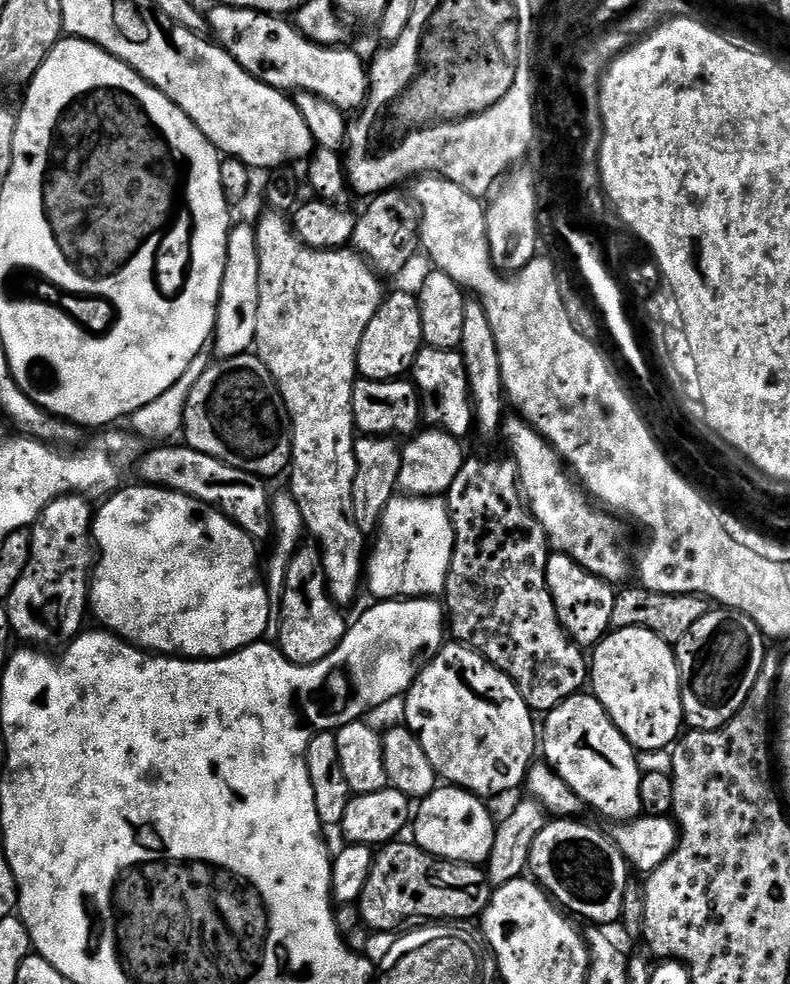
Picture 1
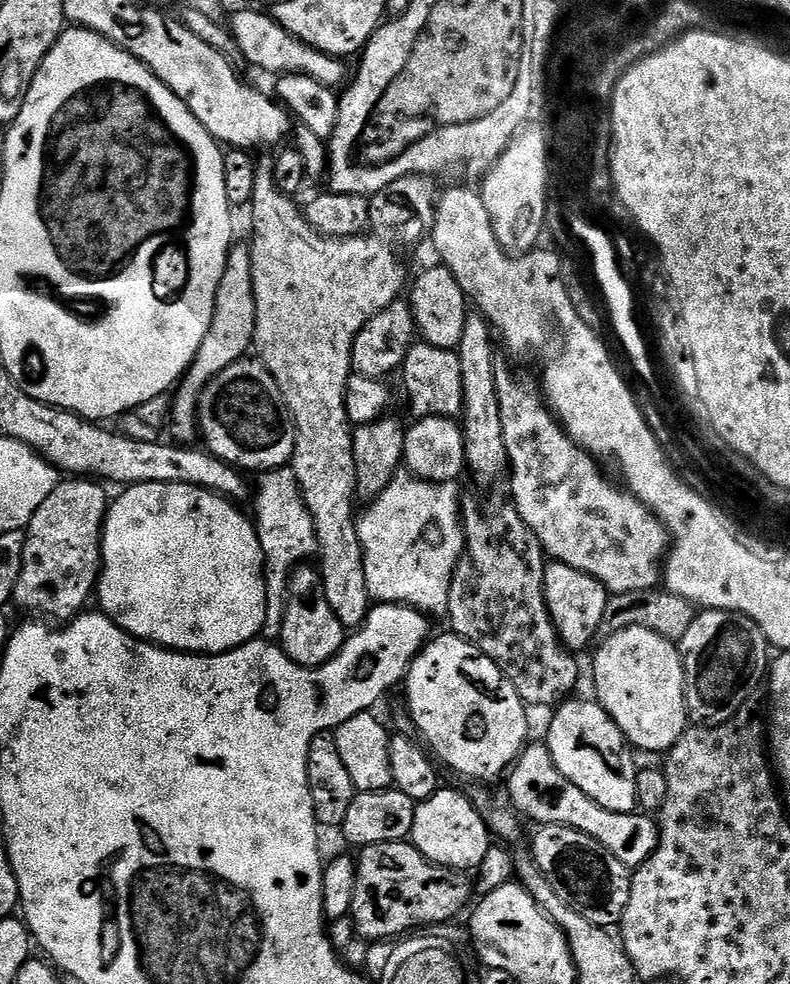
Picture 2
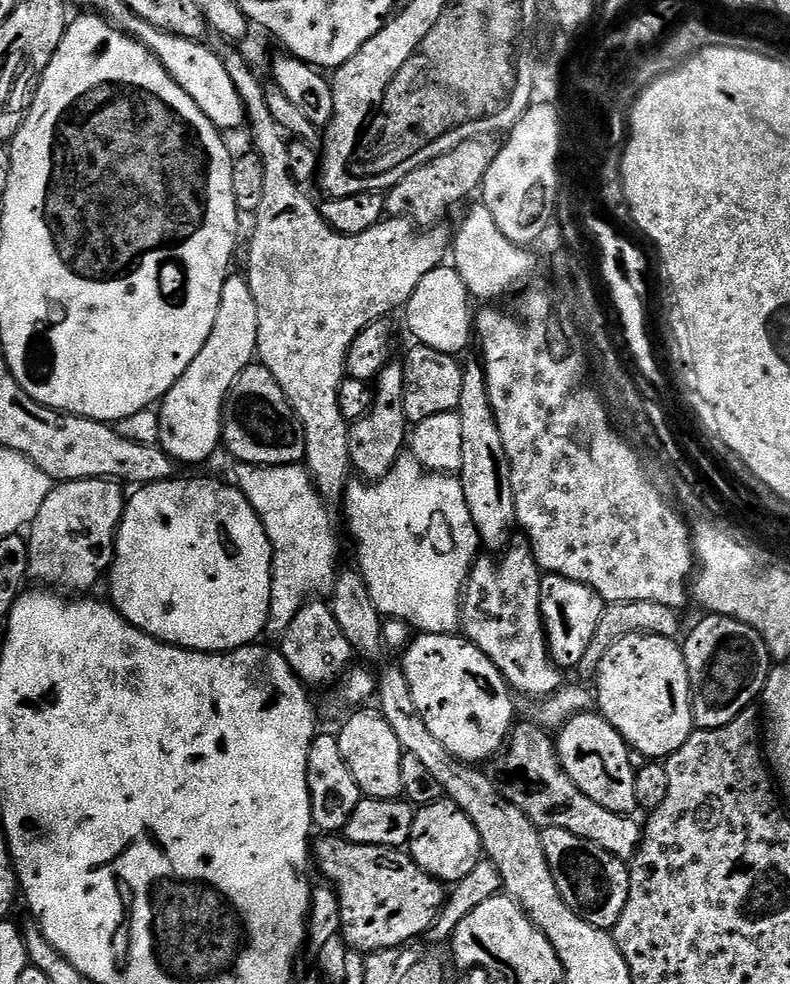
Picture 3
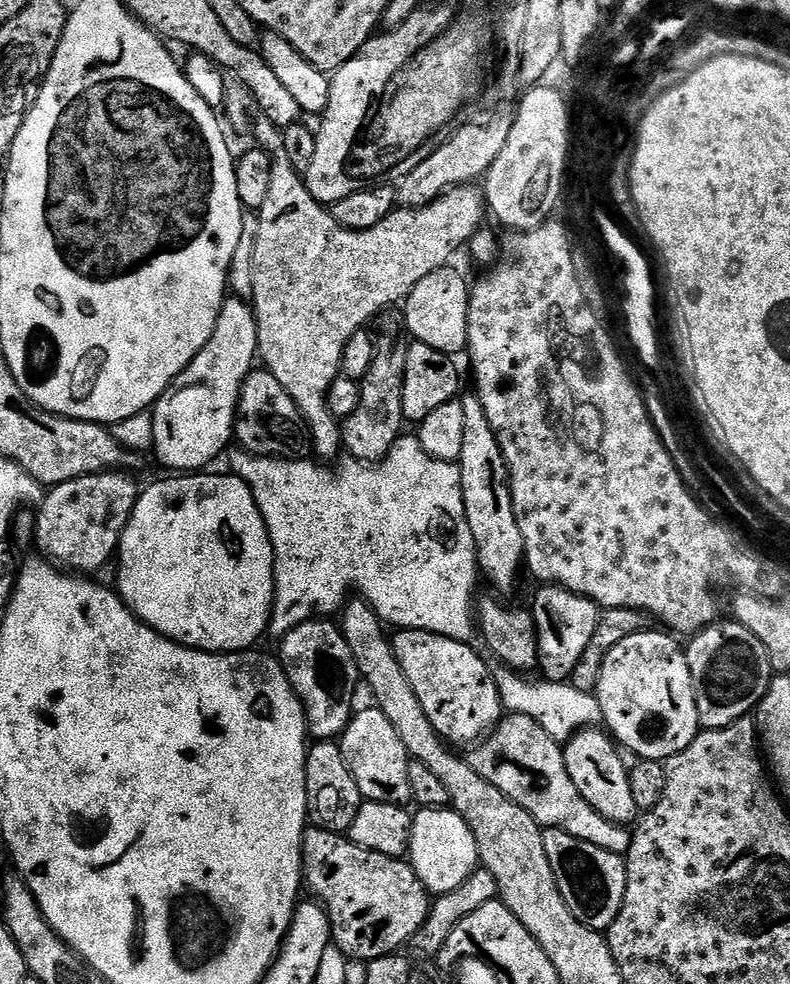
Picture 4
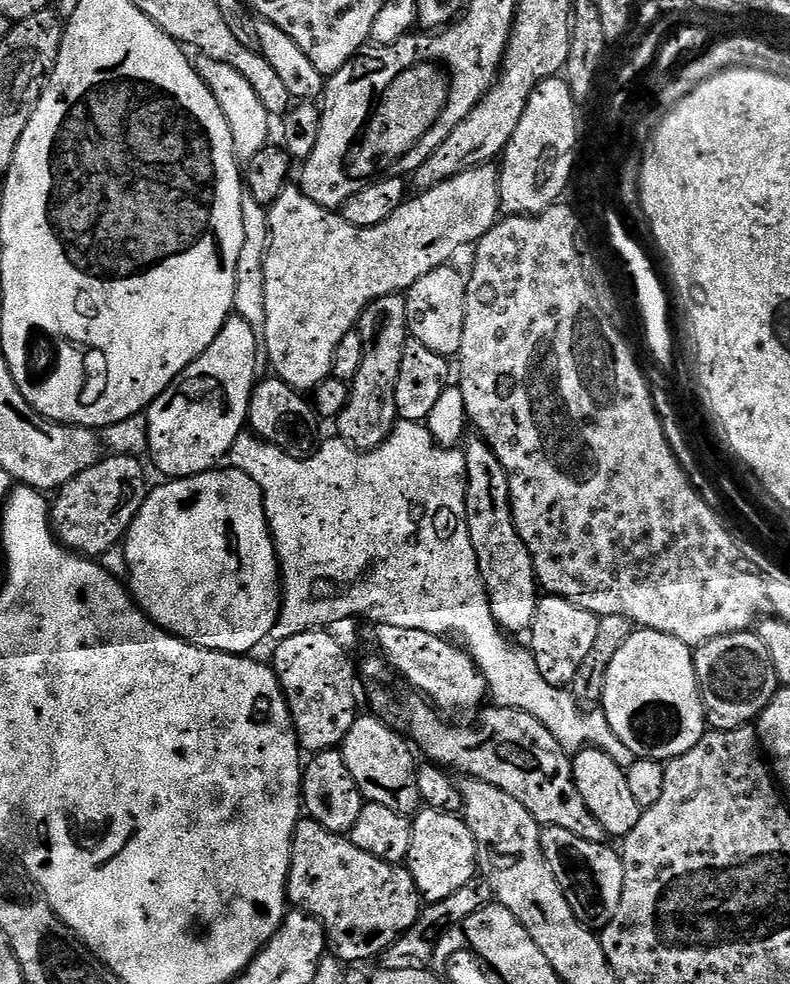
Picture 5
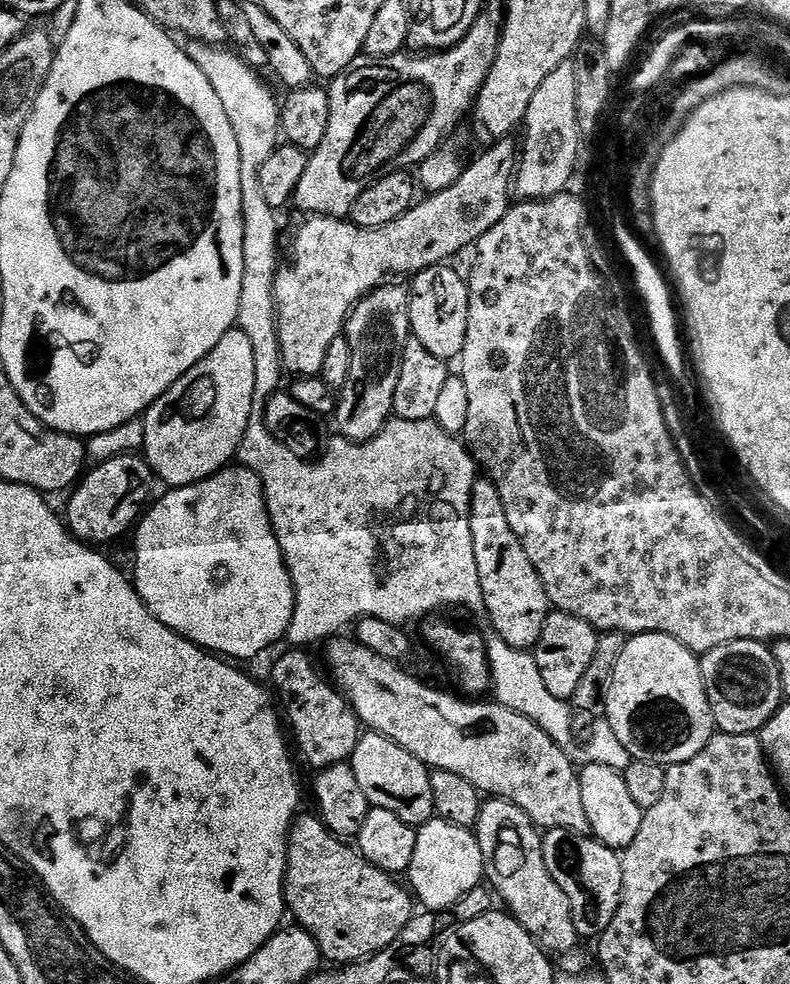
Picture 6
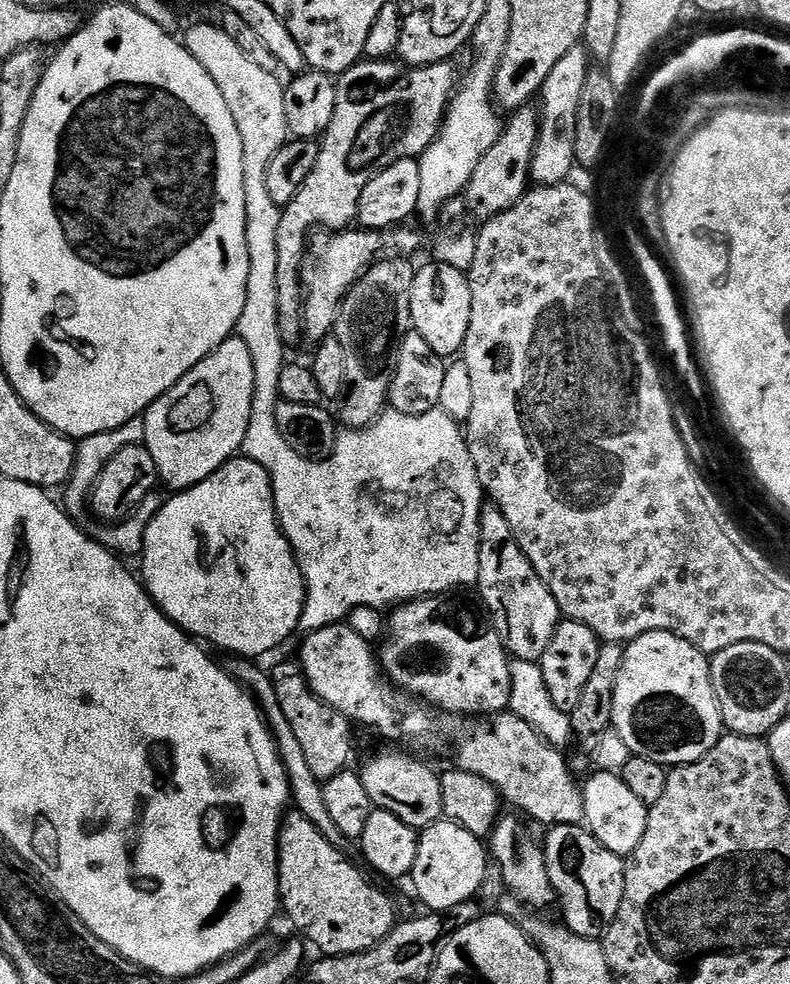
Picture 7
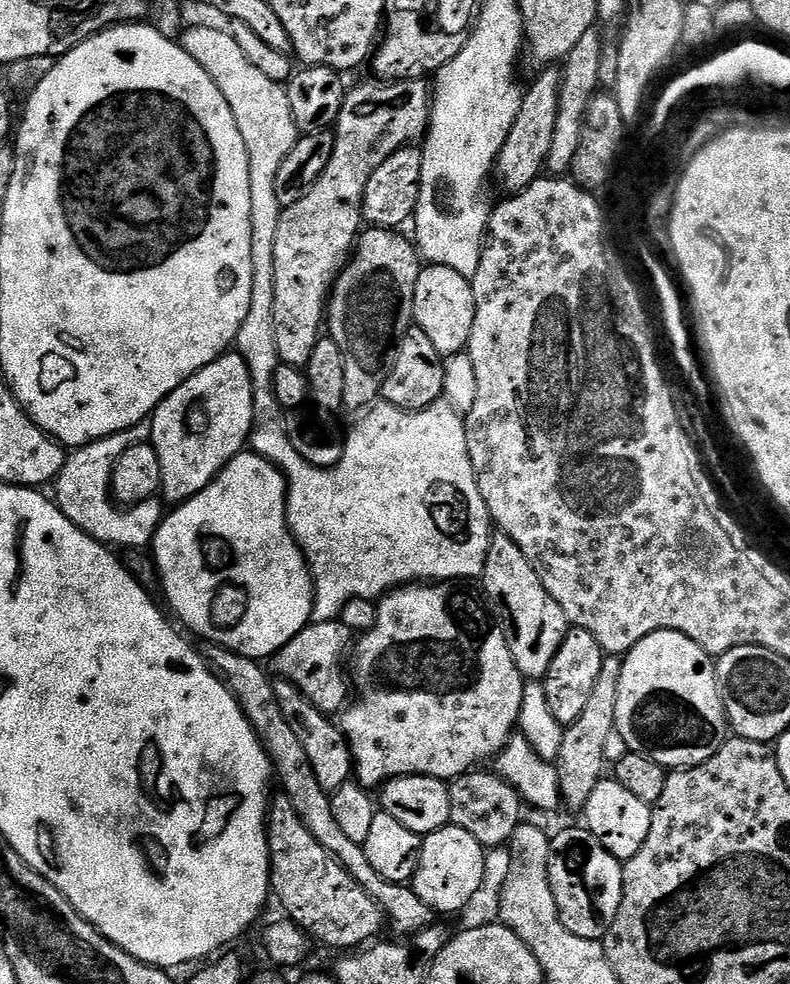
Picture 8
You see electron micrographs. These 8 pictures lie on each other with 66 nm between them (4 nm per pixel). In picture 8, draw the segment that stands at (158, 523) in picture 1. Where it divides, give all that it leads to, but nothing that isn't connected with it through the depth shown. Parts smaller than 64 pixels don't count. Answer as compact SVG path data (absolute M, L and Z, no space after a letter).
M254 451L239 452L201 492L194 494L183 504L175 505L165 515L150 545L150 556L156 566L159 587L164 587L164 596L172 607L171 615L177 621L180 619L190 631L197 632L202 638L201 641L220 644L223 648L229 648L246 658L264 662L275 656L278 650L282 650L282 646L286 646L286 642L290 642L290 638L301 632L312 619L312 574L308 571L308 561L304 559L304 553L297 546L296 539L288 528L288 481L281 469Z

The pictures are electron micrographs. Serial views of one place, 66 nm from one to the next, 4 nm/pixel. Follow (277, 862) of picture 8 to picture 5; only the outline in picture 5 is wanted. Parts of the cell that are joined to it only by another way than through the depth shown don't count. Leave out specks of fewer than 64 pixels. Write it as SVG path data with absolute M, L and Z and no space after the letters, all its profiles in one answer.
M302 818L296 823L292 839L292 861L288 871L288 903L293 909L308 912L315 920L324 923L324 939L331 955L339 958L345 965L356 966L360 960L383 957L384 951L397 938L404 935L419 918L422 911L422 897L414 878L407 867L387 864L366 850L358 850L348 836L339 836L318 822Z

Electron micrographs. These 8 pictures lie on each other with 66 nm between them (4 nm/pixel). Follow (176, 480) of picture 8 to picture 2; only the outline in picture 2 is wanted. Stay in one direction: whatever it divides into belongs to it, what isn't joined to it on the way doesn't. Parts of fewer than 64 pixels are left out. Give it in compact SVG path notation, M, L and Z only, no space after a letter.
M233 247L228 253L228 261L224 267L222 274L222 282L218 282L218 294L216 295L216 309L212 315L210 322L210 330L206 334L206 338L202 342L202 346L198 350L198 354L192 359L192 364L188 371L184 373L179 381L178 387L175 389L176 401L172 404L172 436L173 441L179 442L181 445L188 446L193 443L192 439L198 436L198 409L200 407L200 395L203 394L209 382L218 374L222 374L222 370L226 370L226 366L230 366L234 362L245 359L249 355L250 349L254 344L256 334L256 303L254 302L254 278L252 277L252 253L247 247Z

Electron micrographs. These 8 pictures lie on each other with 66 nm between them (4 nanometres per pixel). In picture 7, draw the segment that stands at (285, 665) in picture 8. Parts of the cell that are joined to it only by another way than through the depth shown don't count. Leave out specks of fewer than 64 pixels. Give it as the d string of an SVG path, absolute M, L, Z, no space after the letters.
M348 623L322 626L322 630L307 633L303 639L300 644L300 656L298 655L300 668L304 671L304 677L308 679L308 685L312 687L314 694L318 694L318 698L322 698L331 708L344 713L357 725L365 724L368 728L377 728L388 740L405 740L408 744L432 744L439 738L441 713L433 710L423 700L397 691L382 675L373 645L354 630L350 630Z

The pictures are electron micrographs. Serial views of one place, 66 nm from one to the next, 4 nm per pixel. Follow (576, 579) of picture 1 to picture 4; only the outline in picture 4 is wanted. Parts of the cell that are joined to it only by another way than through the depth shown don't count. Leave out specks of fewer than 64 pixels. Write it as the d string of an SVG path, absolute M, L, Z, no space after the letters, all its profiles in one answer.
M544 586L539 590L541 592L530 603L538 642L538 672L551 683L563 684L571 681L574 666L578 666L582 659L594 630L598 630L602 609L593 600L582 598L565 588Z

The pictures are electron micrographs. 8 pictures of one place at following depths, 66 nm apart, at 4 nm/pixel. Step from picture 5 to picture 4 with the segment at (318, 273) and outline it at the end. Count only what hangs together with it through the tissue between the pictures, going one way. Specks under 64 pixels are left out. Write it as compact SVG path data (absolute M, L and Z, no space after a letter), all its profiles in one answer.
M257 115L254 120L254 125L250 132L256 135L255 143L263 148L272 158L272 169L270 170L270 191L266 197L266 202L262 202L262 206L258 210L258 234L256 235L256 249L254 250L254 286L252 287L252 295L250 297L250 307L256 314L256 333L258 334L258 356L262 361L263 367L270 374L274 374L274 378L278 378L278 382L282 382L282 390L286 390L286 394L290 394L290 398L294 398L294 402L298 406L298 410L306 418L308 429L312 431L312 447L311 451L315 453L321 461L332 462L341 455L342 452L342 424L341 421L334 418L334 414L330 414L330 406L328 405L328 391L334 382L334 378L341 375L340 363L342 362L342 350L346 350L346 342L350 342L350 338L354 333L361 331L367 322L375 321L376 317L381 312L391 309L393 306L399 305L401 302L408 299L408 295L414 290L414 286L418 286L418 282L422 282L422 278L426 278L426 274L434 274L434 270L445 267L449 263L448 260L460 247L467 245L472 237L477 232L481 231L480 224L486 217L486 201L483 191L479 187L464 184L461 188L452 188L446 194L442 194L434 202L430 202L424 208L401 208L397 207L386 218L382 218L382 222L378 222L378 226L370 226L370 230L346 230L342 226L338 226L338 222L331 214L331 211L325 205L319 204L317 200L310 194L310 190L304 184L304 177L301 173L294 170L294 166L290 166L290 158L286 158L286 146L284 145L284 133L281 129L274 126L274 122L270 122L270 118L264 115Z

